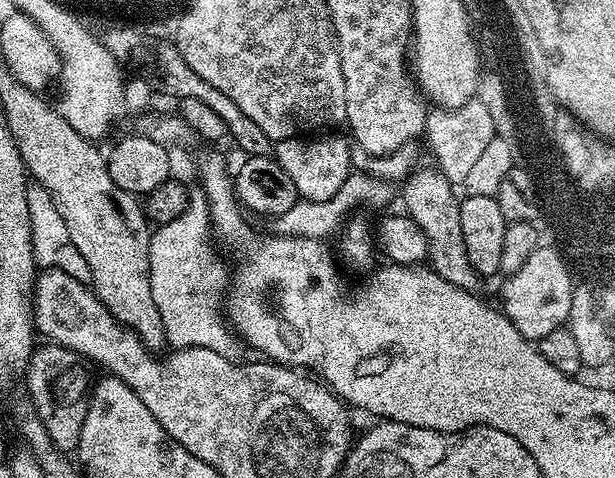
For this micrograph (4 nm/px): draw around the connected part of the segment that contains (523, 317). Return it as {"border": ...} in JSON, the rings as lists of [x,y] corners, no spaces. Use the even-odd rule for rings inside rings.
{"border":[[[540,246],[525,258],[525,266],[521,266],[521,270],[504,279],[507,281],[503,284],[501,311],[526,340],[538,342],[545,338],[545,334],[553,334],[553,330],[566,325],[575,293],[571,275],[572,269],[554,247]]]}

